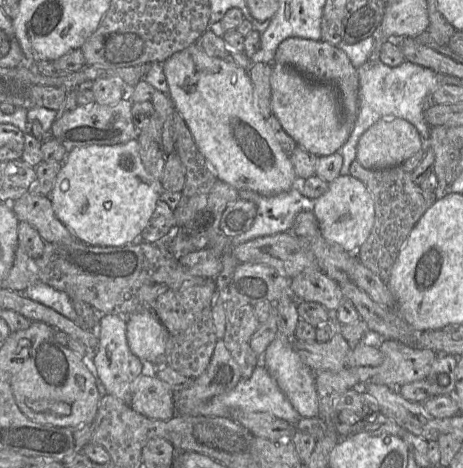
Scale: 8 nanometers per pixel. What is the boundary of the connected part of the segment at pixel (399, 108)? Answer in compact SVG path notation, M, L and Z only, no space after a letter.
M380 59L376 61L368 60L357 70L360 82L360 109L354 129L340 149L343 156L341 175L350 174L350 166L356 160L357 145L361 135L381 118L397 117L409 121L417 128L422 140L427 144L430 126L424 118L426 101L431 98L431 94L439 87L439 74L442 74L406 59L396 67L387 66Z

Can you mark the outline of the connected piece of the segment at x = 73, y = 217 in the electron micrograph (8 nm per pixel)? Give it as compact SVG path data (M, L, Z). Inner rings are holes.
M137 139L116 145L73 148L65 157L49 195L56 217L74 237L92 246L124 246L140 239L163 186L144 167Z

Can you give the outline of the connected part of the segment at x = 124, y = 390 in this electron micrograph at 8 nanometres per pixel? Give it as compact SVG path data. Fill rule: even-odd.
M114 314L100 315L98 322L98 348L93 354L93 364L107 394L129 405L130 387L132 382L142 374L143 361L129 349L126 336L126 318Z

